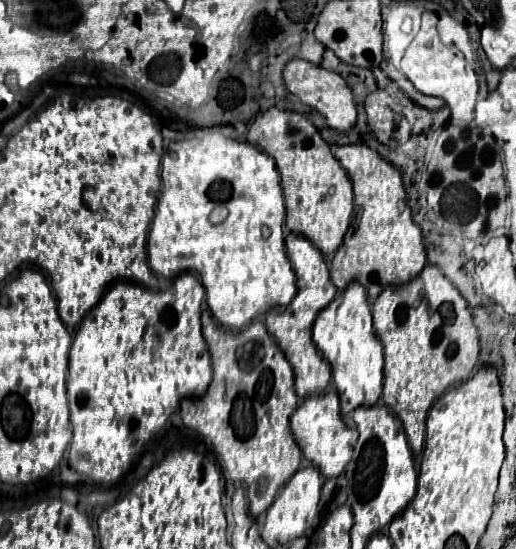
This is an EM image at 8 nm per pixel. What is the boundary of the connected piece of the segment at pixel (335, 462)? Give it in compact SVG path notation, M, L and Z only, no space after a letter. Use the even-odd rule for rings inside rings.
M326 392L322 396L310 396L306 398L296 412L292 414L292 434L296 444L300 446L304 458L316 466L326 478L340 476L354 452L354 444L358 440L358 432L354 426L346 426L340 414L340 400L336 392Z

